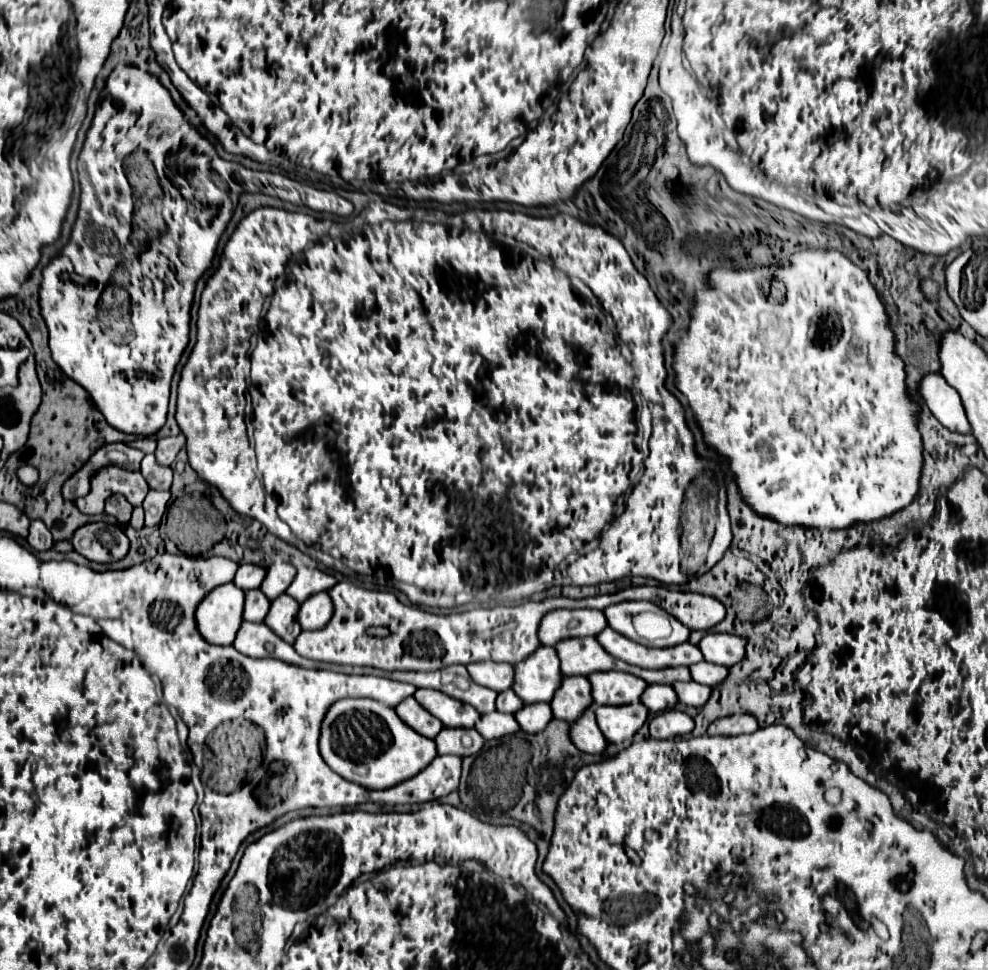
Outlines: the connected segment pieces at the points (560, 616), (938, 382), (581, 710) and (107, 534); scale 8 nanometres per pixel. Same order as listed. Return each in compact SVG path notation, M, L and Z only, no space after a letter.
M551 610L539 626L543 646L555 646L567 638L597 636L607 628L607 618L601 610Z
M927 374L919 382L919 394L931 414L951 432L969 432L967 416L963 412L959 394L945 382L941 374Z
M565 676L551 700L553 716L565 722L579 720L593 706L591 682L585 676Z
M91 522L77 528L71 544L75 552L99 564L121 560L129 548L129 540L123 530L107 522Z

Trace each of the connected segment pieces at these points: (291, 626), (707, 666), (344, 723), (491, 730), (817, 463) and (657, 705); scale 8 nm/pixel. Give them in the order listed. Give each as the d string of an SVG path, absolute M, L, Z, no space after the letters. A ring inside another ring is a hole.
M281 594L279 598L275 598L271 602L271 608L269 608L267 616L265 616L265 624L279 638L283 638L285 642L293 644L293 640L301 632L301 626L297 622L297 610L299 610L299 604L291 596Z
M699 662L695 666L689 666L689 670L691 670L691 678L695 682L711 686L711 688L723 684L729 676L729 668L719 666L719 664L711 664L711 662Z
M371 698L337 700L323 720L319 750L331 770L367 790L383 790L409 780L427 768L437 756L437 748L431 738L425 738L411 726L403 724L395 714L395 708Z
M491 712L487 716L481 716L481 720L479 720L479 724L475 724L475 728L479 730L479 734L485 740L495 740L495 738L515 734L521 730L515 716L501 714L501 712Z
M807 250L795 254L791 258L791 266L781 270L775 268L757 268L747 272L733 272L725 268L713 270L711 288L697 294L691 330L675 344L673 368L677 372L677 388L689 398L689 404L703 430L705 442L715 446L719 454L731 460L731 470L737 478L741 496L749 506L753 506L755 512L769 516L781 524L793 524L793 526L799 524L807 528L847 528L859 520L871 522L885 518L911 504L913 496L917 494L919 474L913 474L913 466L917 472L917 466L921 466L923 462L923 442L921 434L917 432L917 418L915 418L919 406L911 402L911 398L907 396L905 370L899 356L893 354L893 332L887 328L885 308L875 288L867 280L867 274L855 264L851 264L843 254ZM771 280L779 280L785 288L781 302L775 302L775 298L771 298L773 290Z
M649 684L641 696L641 702L649 708L649 712L665 712L665 710L673 710L679 698L673 686L667 688L663 684Z

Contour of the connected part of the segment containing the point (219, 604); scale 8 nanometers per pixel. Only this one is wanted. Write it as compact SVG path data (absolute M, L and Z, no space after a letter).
M233 582L213 588L197 606L195 620L199 634L217 646L233 644L241 624L245 594Z

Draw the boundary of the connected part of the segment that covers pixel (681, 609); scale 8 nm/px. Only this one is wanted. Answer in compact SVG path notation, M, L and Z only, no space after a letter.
M669 592L659 598L659 606L691 630L709 630L725 618L725 606L705 594Z

